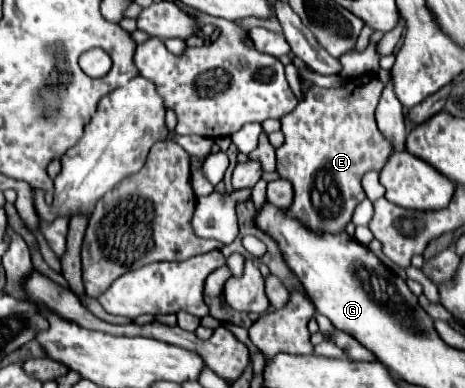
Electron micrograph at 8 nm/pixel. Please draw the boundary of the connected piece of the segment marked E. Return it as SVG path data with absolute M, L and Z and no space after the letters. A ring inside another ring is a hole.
M361 75L361 77L349 79L341 89L323 89L323 87L313 85L313 87L305 93L305 99L303 99L301 103L297 103L297 107L295 107L291 113L287 113L287 115L281 117L281 131L283 131L283 135L285 135L285 141L283 141L283 145L277 149L277 173L279 173L279 177L291 181L293 191L295 191L295 197L293 197L291 207L287 209L287 215L289 215L291 219L299 219L299 221L301 221L305 227L309 227L311 231L319 231L319 233L339 233L339 231L343 231L345 225L351 221L353 209L365 199L365 191L363 191L363 187L361 187L361 177L363 177L363 173L369 171L369 169L383 169L383 165L387 163L387 159L389 159L389 155L391 155L391 143L379 133L377 123L375 123L375 107L377 107L377 103L379 103L381 91L383 91L383 85L381 85L381 81L377 79L377 75Z

